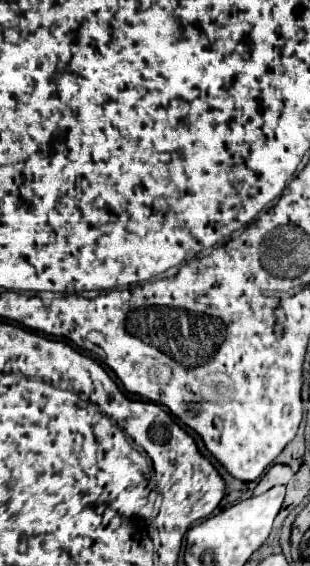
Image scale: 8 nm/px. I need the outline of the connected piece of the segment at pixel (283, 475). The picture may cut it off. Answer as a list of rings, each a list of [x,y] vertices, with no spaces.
[[[273,464],[263,474],[263,478],[259,480],[259,484],[255,486],[253,494],[263,494],[263,492],[267,492],[269,488],[273,488],[277,484],[287,484],[291,480],[291,476],[293,476],[293,472],[291,472],[291,468],[287,464]]]

